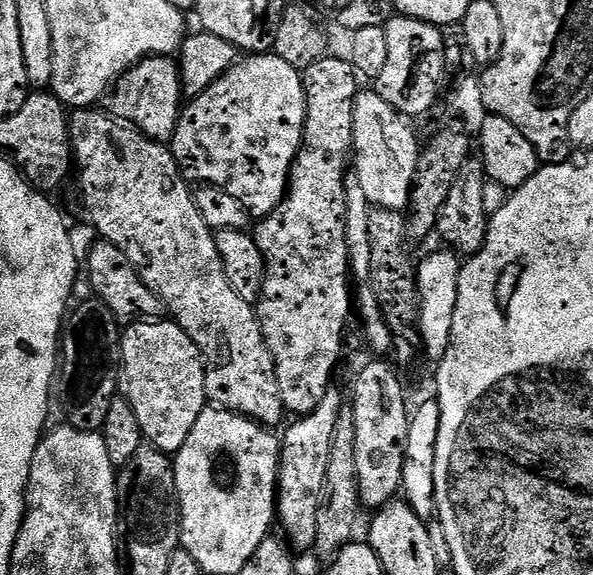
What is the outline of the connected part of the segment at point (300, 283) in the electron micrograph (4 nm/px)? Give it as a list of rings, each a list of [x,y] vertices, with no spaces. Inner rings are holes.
[[[327,57],[308,65],[304,73],[306,84],[306,133],[302,140],[302,149],[298,152],[298,157],[294,161],[294,168],[290,171],[290,186],[286,188],[286,198],[281,205],[266,216],[253,228],[252,234],[262,250],[262,256],[266,259],[266,280],[262,286],[261,296],[256,304],[258,322],[262,325],[262,336],[266,339],[266,348],[270,351],[270,356],[274,358],[274,368],[276,377],[280,385],[282,394],[282,405],[287,412],[291,411],[291,416],[301,417],[311,415],[324,401],[327,391],[331,390],[330,378],[334,375],[334,366],[338,363],[338,358],[342,355],[342,334],[346,331],[346,322],[352,317],[352,276],[349,259],[349,243],[346,240],[346,177],[348,168],[352,163],[352,152],[354,149],[354,99],[360,90],[359,76],[350,62],[349,58],[333,59]]]

